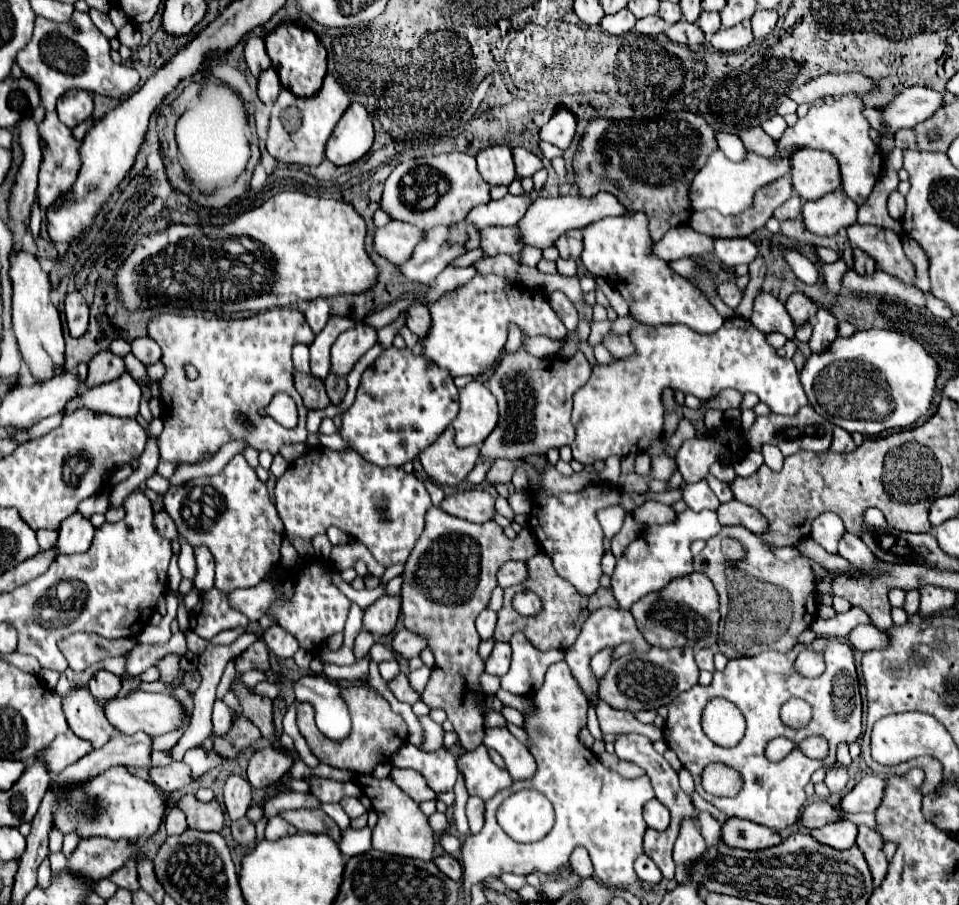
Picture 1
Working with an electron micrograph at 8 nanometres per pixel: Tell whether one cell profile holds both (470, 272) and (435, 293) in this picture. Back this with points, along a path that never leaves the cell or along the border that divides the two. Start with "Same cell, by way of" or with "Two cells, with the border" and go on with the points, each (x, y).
Same cell, by way of (452, 276)

